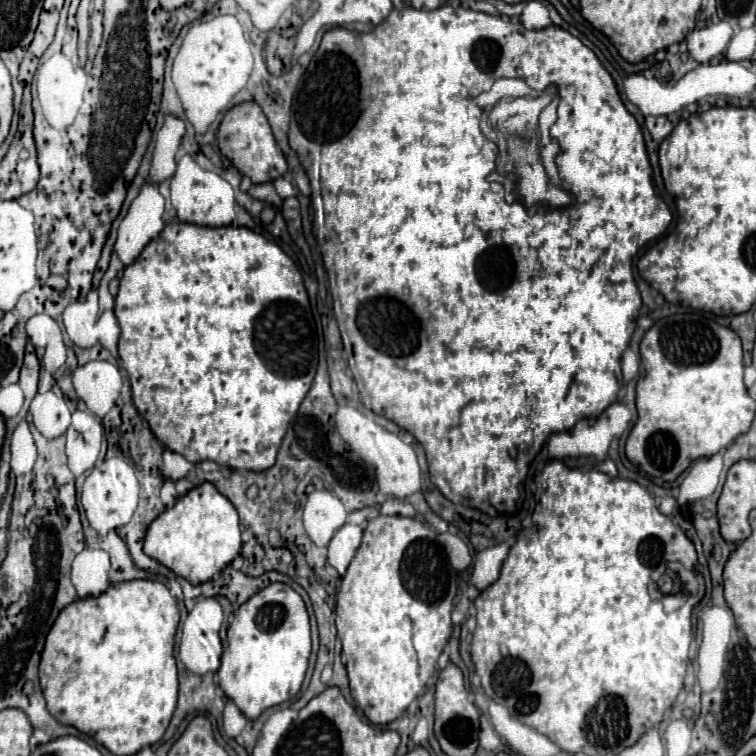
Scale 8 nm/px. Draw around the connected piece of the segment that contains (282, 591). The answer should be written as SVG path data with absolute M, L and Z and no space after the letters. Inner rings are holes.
M276 582L272 586L266 586L264 590L260 590L260 594L254 594L248 602L244 602L244 606L234 612L234 620L228 626L228 648L222 654L222 664L218 668L220 688L230 700L234 700L234 704L248 720L256 720L266 708L282 704L298 694L308 670L310 648L310 622L302 596L288 584Z

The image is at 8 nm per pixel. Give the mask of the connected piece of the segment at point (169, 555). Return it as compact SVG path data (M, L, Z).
M210 482L192 488L172 508L164 510L146 532L144 552L168 566L174 574L198 586L222 572L240 552L240 522L238 512Z

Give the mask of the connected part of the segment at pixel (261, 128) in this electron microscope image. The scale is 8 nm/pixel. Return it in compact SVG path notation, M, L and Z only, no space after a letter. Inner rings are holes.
M244 102L228 110L224 116L220 128L218 128L218 140L222 154L236 166L236 170L242 176L248 176L254 184L264 184L264 182L274 182L276 178L284 176L288 166L282 150L278 148L270 124L262 112L262 108L256 102Z

